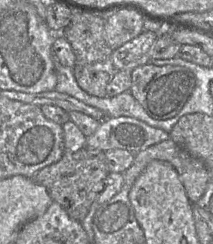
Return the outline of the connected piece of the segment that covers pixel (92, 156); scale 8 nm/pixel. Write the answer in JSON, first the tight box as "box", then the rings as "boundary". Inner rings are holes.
{"box":[32,147,109,222],"boundary":[[[84,147],[79,151],[65,152],[60,161],[38,171],[32,180],[44,186],[52,201],[60,204],[71,218],[81,222],[86,217],[92,203],[95,201],[100,183],[103,182],[108,174],[109,171],[107,168],[105,152],[99,149]]]}

